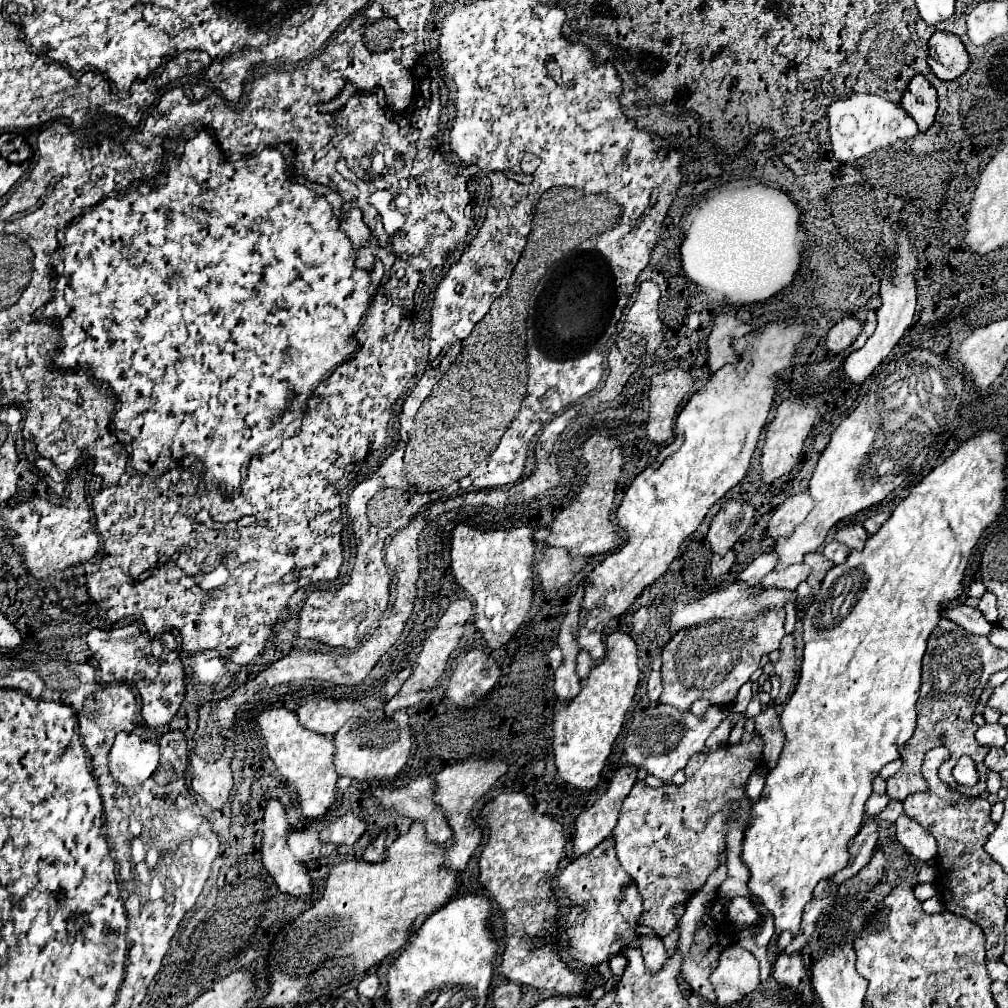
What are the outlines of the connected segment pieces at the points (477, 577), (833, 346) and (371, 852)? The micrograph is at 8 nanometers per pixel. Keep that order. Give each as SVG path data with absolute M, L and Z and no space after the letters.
M458 525L452 531L452 573L462 589L476 601L476 619L472 625L484 633L486 645L500 649L512 639L524 623L534 599L534 533L532 527L512 529L478 529L472 525Z
M854 317L842 319L842 321L836 323L836 325L832 327L832 331L828 333L826 347L828 347L830 351L834 351L834 353L842 353L842 351L848 349L848 347L854 343L854 339L860 335L862 325L864 325L864 323L858 321L858 319L854 319Z
M380 833L378 839L366 847L366 851L364 851L364 859L366 859L366 861L378 863L378 861L384 861L384 859L386 859L386 845L384 845L384 839L386 839L386 833Z

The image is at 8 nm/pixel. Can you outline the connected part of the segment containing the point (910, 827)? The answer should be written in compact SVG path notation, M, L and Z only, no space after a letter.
M900 815L896 819L896 837L898 841L920 861L932 861L936 857L936 841L932 835L914 819L908 815Z

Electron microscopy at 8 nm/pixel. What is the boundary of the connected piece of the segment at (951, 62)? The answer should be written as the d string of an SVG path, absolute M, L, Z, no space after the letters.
M934 33L928 47L930 47L928 65L932 67L934 75L944 81L958 79L970 65L966 47L952 33Z

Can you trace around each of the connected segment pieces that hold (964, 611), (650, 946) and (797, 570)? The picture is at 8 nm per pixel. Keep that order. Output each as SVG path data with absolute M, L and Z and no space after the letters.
M956 605L956 607L948 607L942 617L948 617L950 621L958 623L960 627L964 627L968 633L972 635L988 635L992 631L992 623L986 621L986 617L982 615L982 611L968 607L968 605Z
M642 935L640 937L640 949L642 949L644 963L646 963L648 971L660 971L660 967L666 963L666 957L668 957L662 939Z
M806 563L800 565L790 565L778 571L768 573L762 579L762 587L778 587L778 589L796 589L802 581L806 581L810 575L810 567L806 567Z

